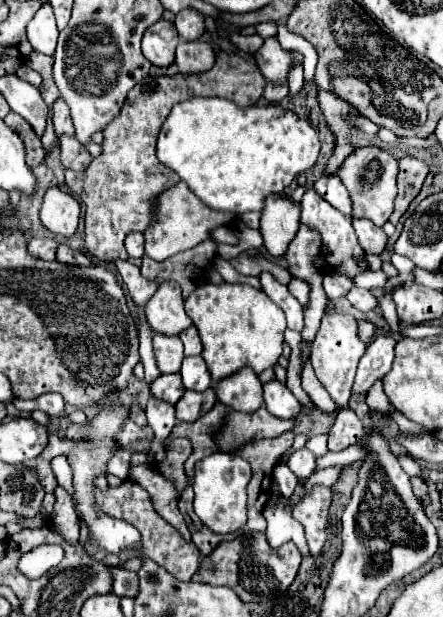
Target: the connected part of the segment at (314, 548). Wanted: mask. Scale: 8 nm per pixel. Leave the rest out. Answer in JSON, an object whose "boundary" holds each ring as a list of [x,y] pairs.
{"boundary":[[[312,488],[292,510],[292,516],[306,530],[306,542],[312,554],[318,554],[326,542],[326,512],[330,506],[330,496],[330,488]]]}

